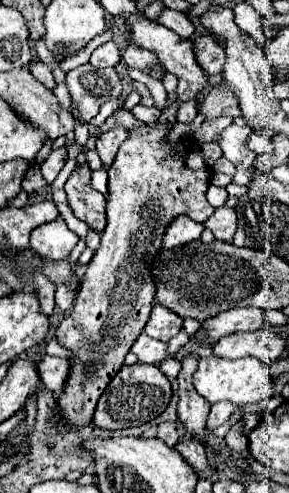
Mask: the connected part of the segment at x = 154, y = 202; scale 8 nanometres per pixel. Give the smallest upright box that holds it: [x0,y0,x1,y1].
[56,125,214,429]

